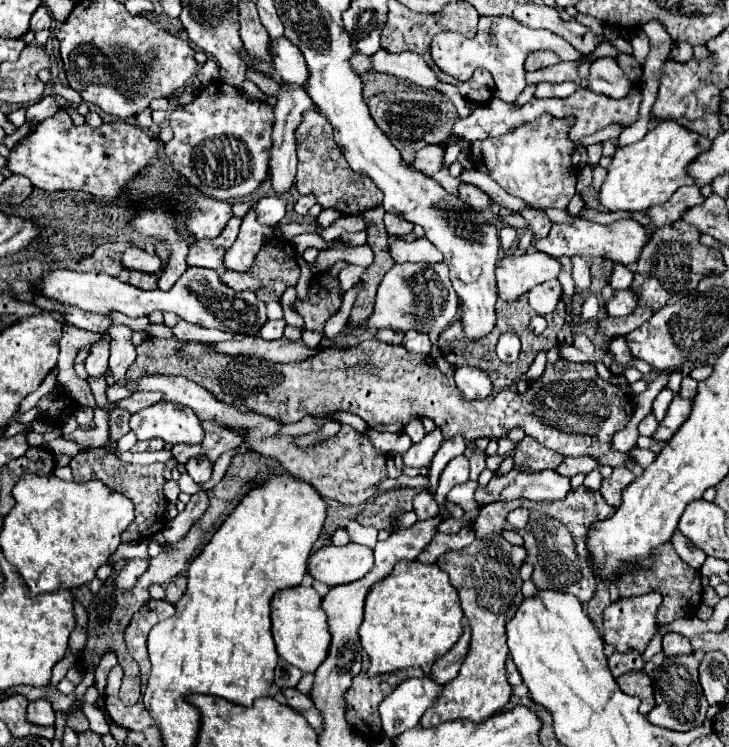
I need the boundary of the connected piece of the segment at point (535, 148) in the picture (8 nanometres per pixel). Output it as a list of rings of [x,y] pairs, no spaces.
[[[552,115],[538,117],[528,125],[518,125],[512,133],[504,137],[492,137],[476,141],[470,145],[472,161],[478,171],[492,177],[506,193],[522,199],[534,209],[566,209],[576,193],[578,169],[570,163],[570,155],[576,149],[568,139],[570,123],[566,119],[556,119]]]

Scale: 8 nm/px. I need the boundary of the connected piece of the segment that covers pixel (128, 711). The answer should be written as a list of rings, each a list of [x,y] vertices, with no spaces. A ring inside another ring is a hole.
[[[108,677],[108,685],[106,685],[106,697],[104,697],[104,709],[108,711],[108,715],[112,717],[114,723],[118,723],[124,729],[130,731],[144,731],[148,727],[154,727],[154,719],[148,713],[148,709],[144,707],[142,699],[128,707],[118,699],[118,677]]]

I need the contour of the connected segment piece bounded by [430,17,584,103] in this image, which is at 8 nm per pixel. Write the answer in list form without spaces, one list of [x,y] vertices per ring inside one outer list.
[[[480,17],[478,33],[474,39],[466,39],[457,32],[441,32],[433,37],[430,47],[432,61],[436,63],[436,67],[452,75],[456,81],[468,81],[470,73],[474,73],[474,69],[478,67],[488,69],[496,83],[494,95],[504,103],[516,101],[516,97],[526,87],[524,61],[528,53],[536,49],[556,51],[562,61],[580,61],[584,57],[582,53],[572,49],[572,45],[568,45],[568,41],[564,41],[562,37],[556,37],[546,29],[530,29],[510,17]]]

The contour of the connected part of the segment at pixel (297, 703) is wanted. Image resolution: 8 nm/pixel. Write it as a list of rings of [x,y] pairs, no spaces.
[[[284,689],[284,697],[288,699],[288,705],[294,709],[310,709],[312,699],[308,695],[302,695],[298,689]]]

